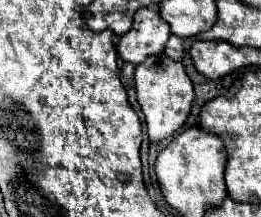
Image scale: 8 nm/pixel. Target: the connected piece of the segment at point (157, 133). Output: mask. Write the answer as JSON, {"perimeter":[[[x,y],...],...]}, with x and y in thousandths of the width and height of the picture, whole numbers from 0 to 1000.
{"perimeter":[[[625,244],[563,263],[563,281],[517,309],[517,410],[525,410],[525,465],[556,521],[563,622],[579,659],[655,631],[709,567],[739,475],[739,382],[716,355],[701,290],[663,281]]]}

